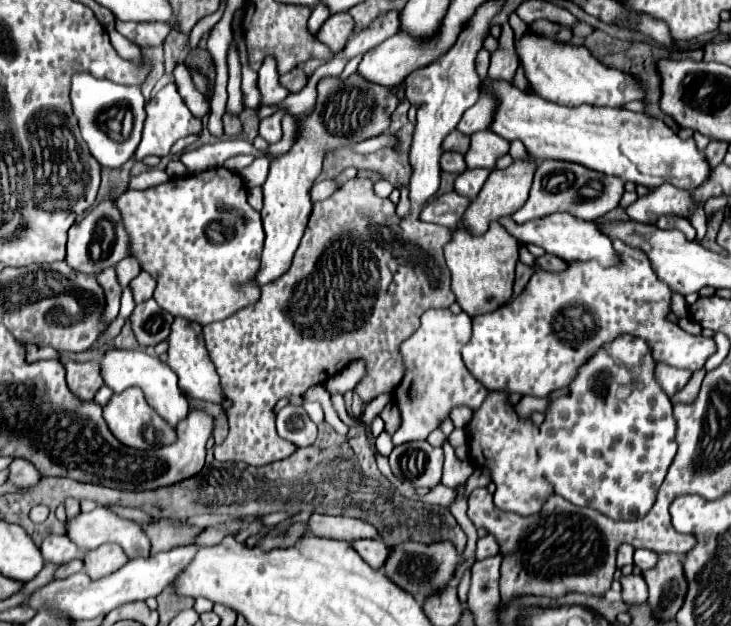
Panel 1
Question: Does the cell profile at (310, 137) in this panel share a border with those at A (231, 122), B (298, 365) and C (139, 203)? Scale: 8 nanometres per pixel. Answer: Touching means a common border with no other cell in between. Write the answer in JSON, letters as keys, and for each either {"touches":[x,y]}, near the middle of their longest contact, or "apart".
{"A":"apart","B":{"touches":[296,249]},"C":{"touches":[261,251]}}

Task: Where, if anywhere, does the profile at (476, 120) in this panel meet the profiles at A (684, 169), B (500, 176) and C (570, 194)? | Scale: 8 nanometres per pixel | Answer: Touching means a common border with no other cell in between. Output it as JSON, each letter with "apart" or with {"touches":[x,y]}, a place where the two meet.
{"A":{"touches":[495,107]},"B":"apart","C":"apart"}

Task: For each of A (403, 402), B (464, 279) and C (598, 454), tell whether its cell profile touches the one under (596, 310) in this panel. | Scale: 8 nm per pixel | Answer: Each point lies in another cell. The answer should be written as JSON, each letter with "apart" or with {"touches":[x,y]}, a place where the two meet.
{"A":{"touches":[464,362]},"B":{"touches":[489,312]},"C":{"touches":[612,341]}}

